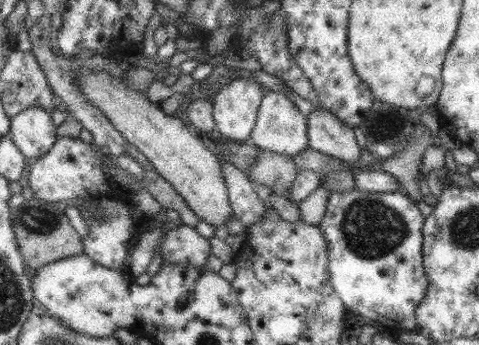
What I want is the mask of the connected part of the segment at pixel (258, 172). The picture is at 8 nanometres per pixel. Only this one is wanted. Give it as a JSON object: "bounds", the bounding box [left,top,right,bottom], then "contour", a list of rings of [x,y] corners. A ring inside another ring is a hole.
{"bounds":[248,148,298,199],"contour":[[[259,148],[248,176],[255,186],[264,184],[274,194],[289,199],[289,186],[298,174],[294,158],[295,156],[289,154],[278,154]]]}

